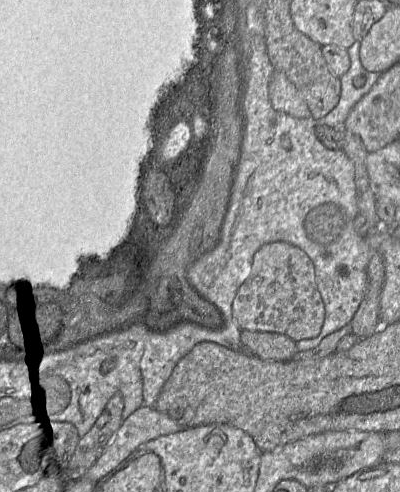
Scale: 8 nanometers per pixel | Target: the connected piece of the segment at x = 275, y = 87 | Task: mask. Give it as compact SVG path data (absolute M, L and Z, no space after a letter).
M274 69L269 85L272 107L295 118L311 118L311 112L301 93L280 71Z

